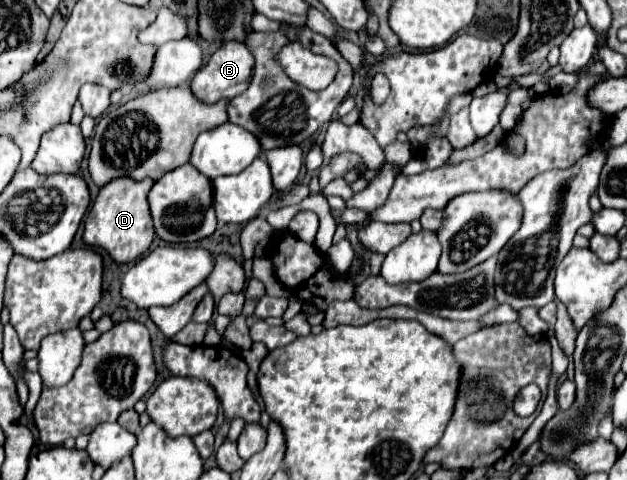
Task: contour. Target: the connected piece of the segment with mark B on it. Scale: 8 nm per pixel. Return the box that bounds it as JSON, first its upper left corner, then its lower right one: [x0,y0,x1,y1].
[190,41,254,103]

